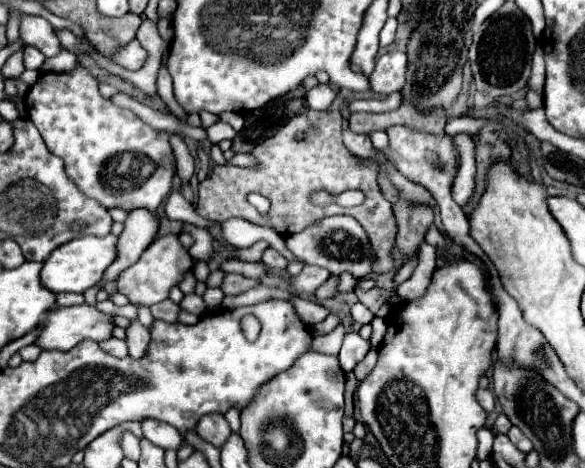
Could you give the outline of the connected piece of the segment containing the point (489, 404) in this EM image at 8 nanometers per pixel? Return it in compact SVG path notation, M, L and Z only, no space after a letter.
M478 388L478 390L476 390L476 400L478 400L478 404L480 404L486 412L492 412L492 410L494 410L494 394L492 394L490 390Z

